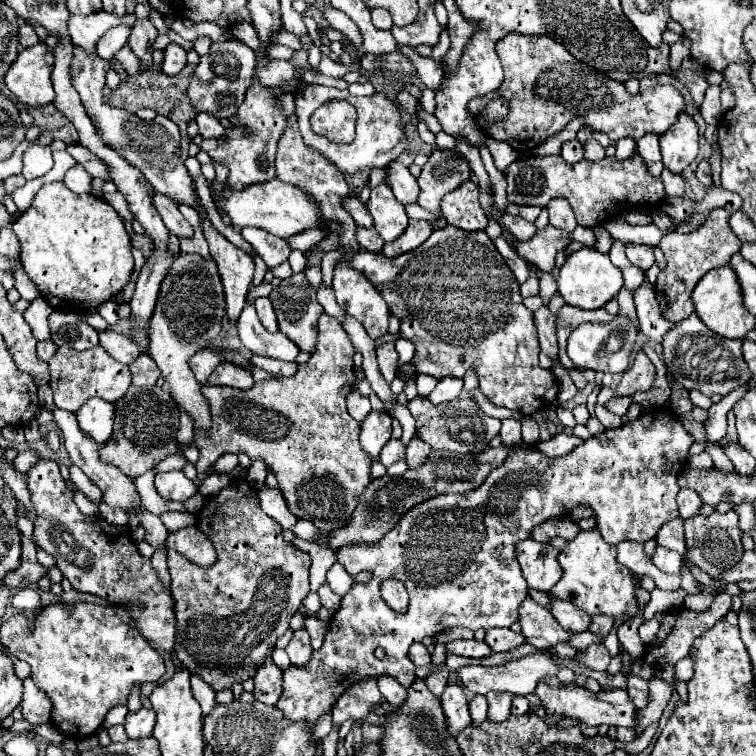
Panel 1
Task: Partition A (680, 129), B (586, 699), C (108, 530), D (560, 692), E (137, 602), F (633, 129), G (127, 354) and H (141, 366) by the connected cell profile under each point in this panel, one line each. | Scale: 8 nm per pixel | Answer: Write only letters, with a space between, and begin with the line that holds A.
A
B D
C E
F
G
H

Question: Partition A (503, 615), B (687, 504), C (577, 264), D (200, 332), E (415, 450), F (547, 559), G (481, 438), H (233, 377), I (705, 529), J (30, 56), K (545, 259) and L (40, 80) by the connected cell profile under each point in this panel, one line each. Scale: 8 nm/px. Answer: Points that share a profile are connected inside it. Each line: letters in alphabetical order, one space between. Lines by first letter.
A
B
C
D
E
F
G
H
I
J L
K

